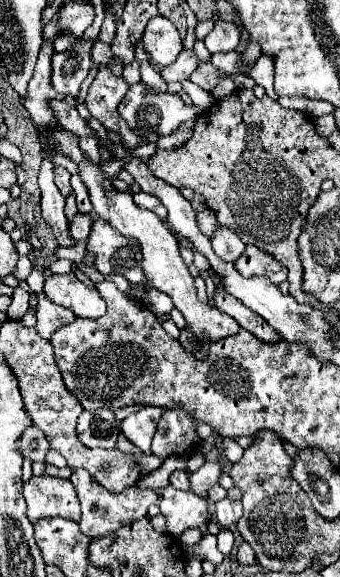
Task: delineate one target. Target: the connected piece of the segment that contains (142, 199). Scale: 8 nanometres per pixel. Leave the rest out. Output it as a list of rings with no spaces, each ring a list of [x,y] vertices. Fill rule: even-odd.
[[[140,191],[140,193],[134,195],[134,203],[136,203],[138,207],[142,207],[142,209],[150,209],[150,211],[154,211],[160,219],[166,217],[166,207],[164,207],[156,197],[146,195],[144,191]]]

